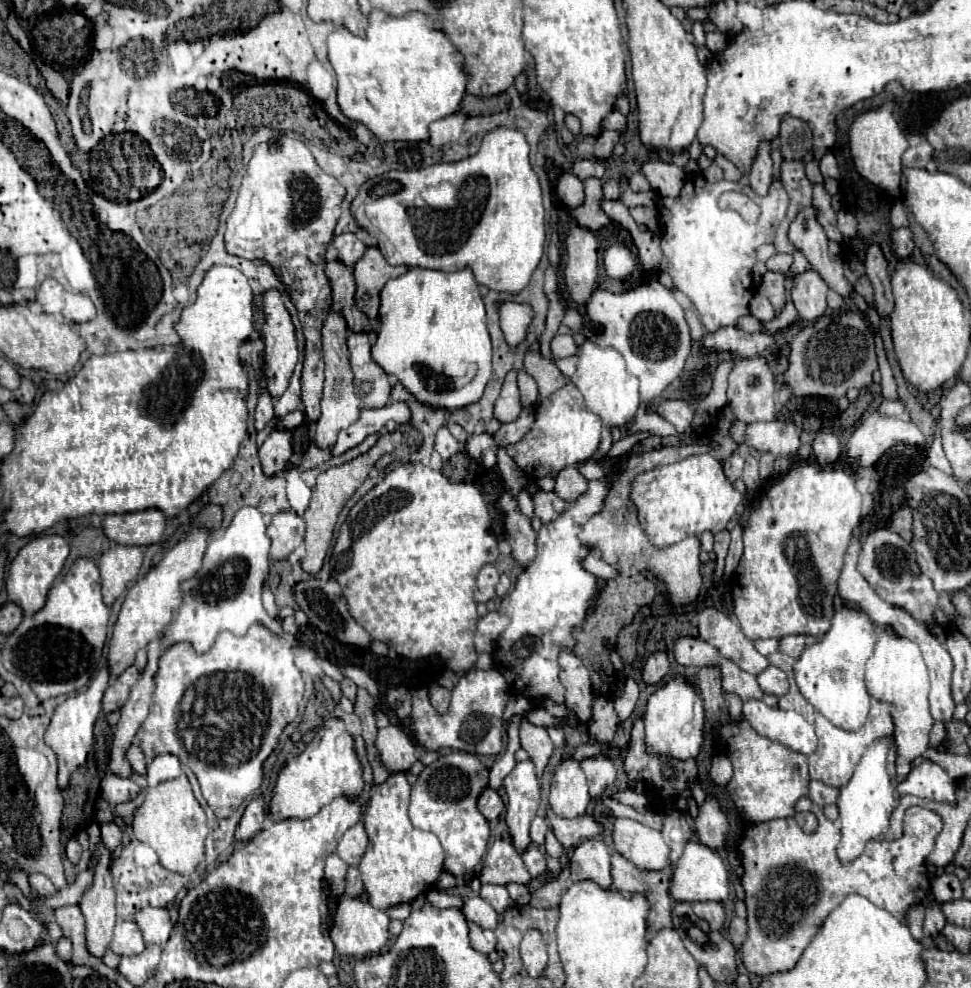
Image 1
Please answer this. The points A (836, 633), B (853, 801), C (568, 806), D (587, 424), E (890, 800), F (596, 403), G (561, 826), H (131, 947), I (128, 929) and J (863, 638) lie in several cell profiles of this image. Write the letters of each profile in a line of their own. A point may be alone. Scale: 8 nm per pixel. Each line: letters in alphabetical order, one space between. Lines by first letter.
A J
B E
C
D
F
G
H I

